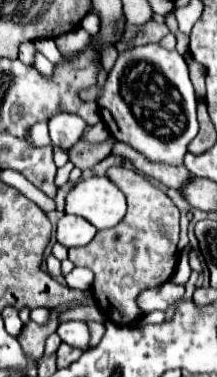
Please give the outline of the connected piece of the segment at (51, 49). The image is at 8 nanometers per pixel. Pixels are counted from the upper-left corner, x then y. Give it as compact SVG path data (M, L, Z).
M35 39L33 45L37 47L39 53L43 53L53 63L59 63L63 59L63 55L59 53L59 49L57 49L57 45L55 45L53 39Z

